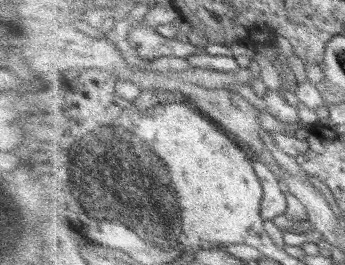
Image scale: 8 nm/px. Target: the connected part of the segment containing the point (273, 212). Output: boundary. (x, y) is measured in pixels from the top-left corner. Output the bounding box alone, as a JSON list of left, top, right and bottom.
[254,158,287,220]

